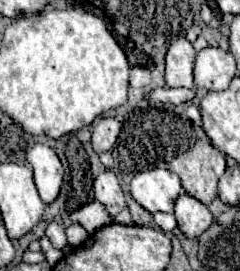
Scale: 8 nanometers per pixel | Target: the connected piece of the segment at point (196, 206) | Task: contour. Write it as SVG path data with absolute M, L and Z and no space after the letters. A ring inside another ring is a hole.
M186 192L178 196L174 216L176 216L178 228L186 238L198 238L214 222L210 210L200 200L196 200Z

